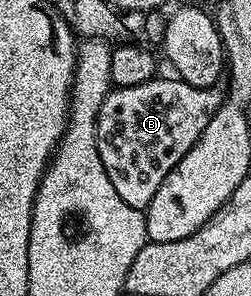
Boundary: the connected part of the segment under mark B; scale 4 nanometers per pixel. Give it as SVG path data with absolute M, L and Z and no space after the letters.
M155 80L132 88L114 86L104 104L100 104L96 120L96 148L108 180L112 180L126 203L143 212L152 204L152 196L156 196L160 184L164 184L164 176L200 140L224 97L221 85L196 88L181 80L173 81Z

